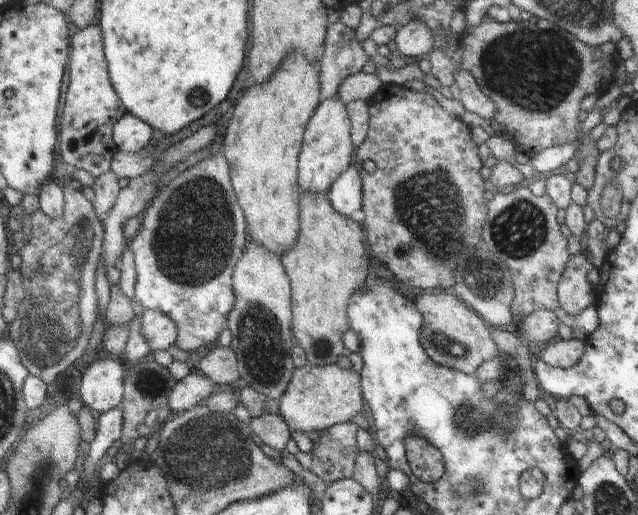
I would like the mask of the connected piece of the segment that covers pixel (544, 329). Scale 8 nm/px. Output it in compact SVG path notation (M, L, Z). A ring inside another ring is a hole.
M535 310L517 322L518 333L523 344L529 342L550 342L558 334L558 317L554 311Z

